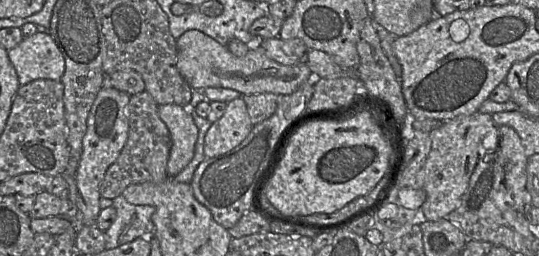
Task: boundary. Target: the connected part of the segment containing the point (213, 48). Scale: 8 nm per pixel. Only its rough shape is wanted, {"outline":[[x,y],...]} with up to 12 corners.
{"outline":[[199,30],[177,39],[193,90],[295,92],[314,80],[256,42],[243,57]]}

